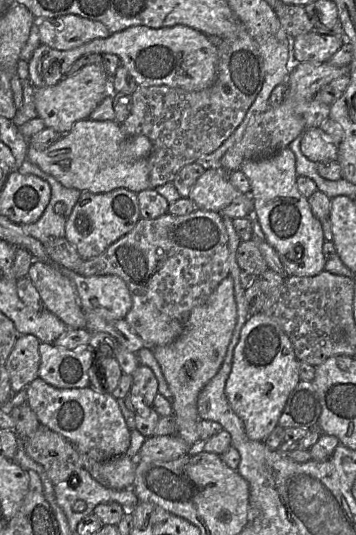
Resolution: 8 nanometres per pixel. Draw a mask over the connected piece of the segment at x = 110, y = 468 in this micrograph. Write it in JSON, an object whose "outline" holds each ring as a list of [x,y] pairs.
{"outline":[[[139,431],[130,432],[128,451],[117,458],[100,462],[99,474],[105,480],[105,486],[114,490],[131,489],[135,478],[135,459],[146,437]]]}

